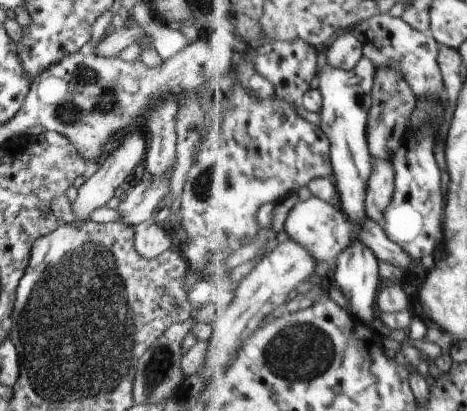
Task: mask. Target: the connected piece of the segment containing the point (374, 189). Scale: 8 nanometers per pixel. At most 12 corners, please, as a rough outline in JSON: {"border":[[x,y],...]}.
{"border":[[374,159],[369,212],[378,224],[396,194],[395,163]]}

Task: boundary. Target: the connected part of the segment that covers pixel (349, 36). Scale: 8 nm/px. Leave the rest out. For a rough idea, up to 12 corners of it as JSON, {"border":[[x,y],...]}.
{"border":[[353,31],[327,49],[334,68],[356,70],[366,44]]}

